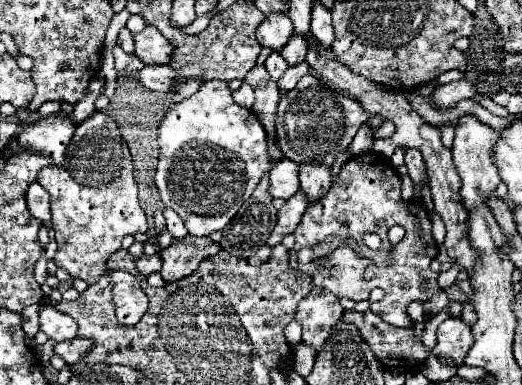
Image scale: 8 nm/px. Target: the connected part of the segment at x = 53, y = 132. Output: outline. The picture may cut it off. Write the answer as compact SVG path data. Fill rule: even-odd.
M49 115L27 125L17 137L23 151L45 151L61 167L65 149L75 133L75 123L69 115Z

